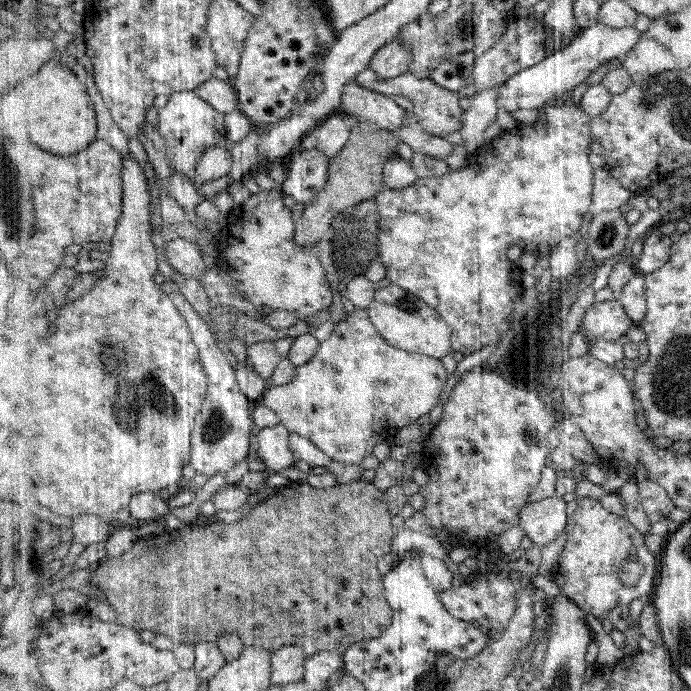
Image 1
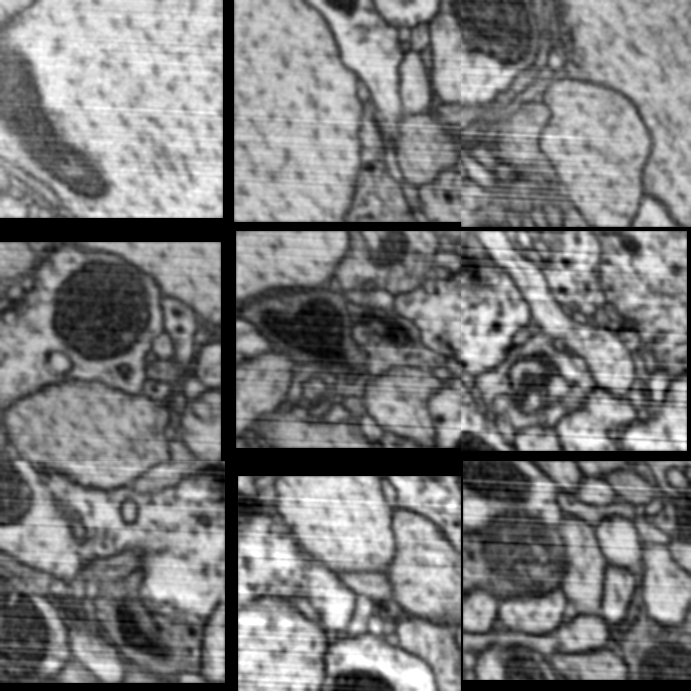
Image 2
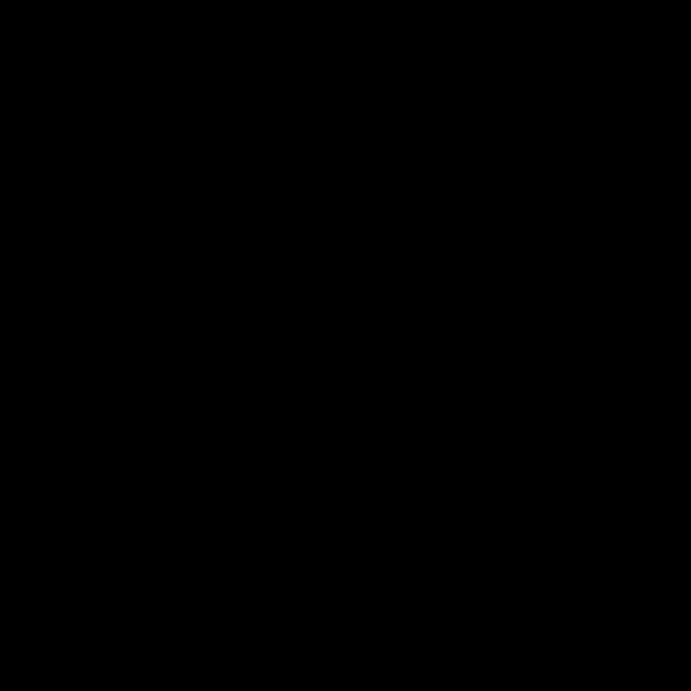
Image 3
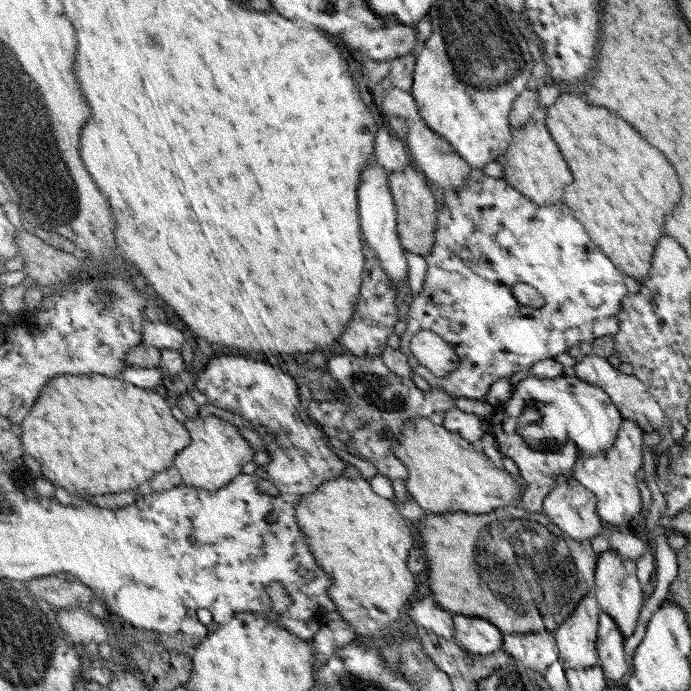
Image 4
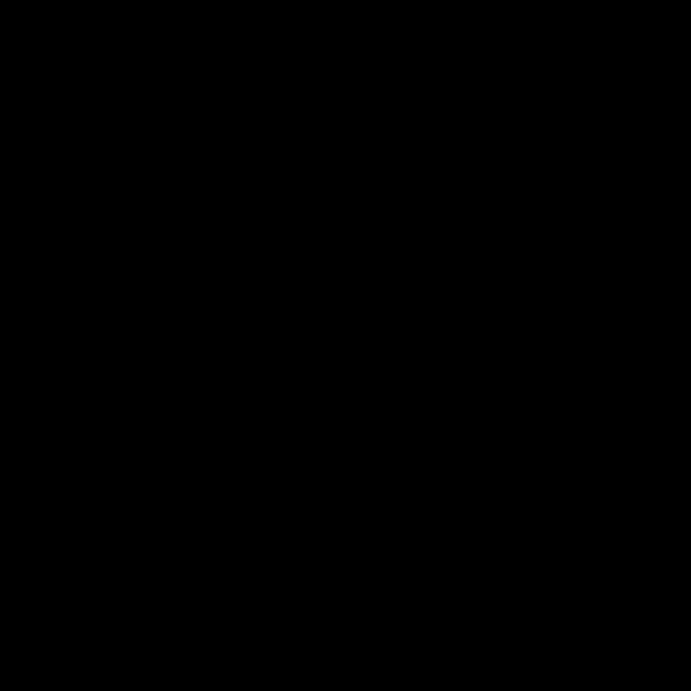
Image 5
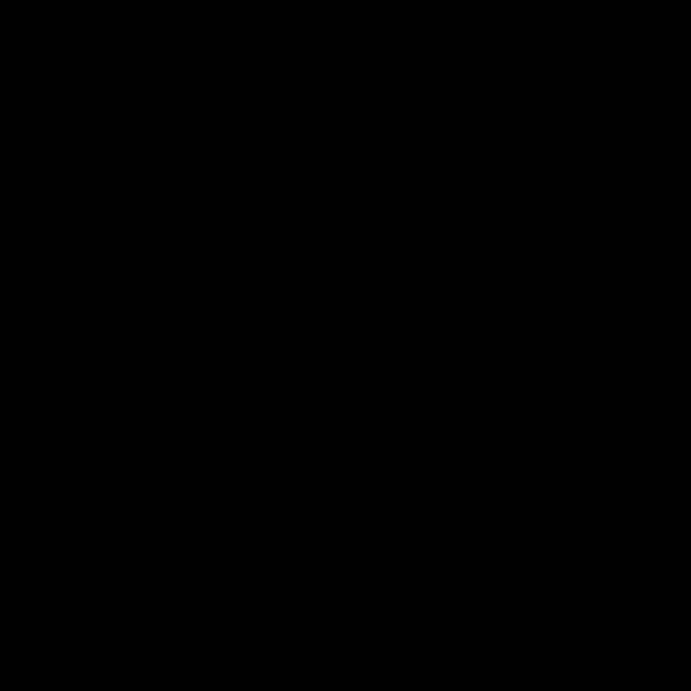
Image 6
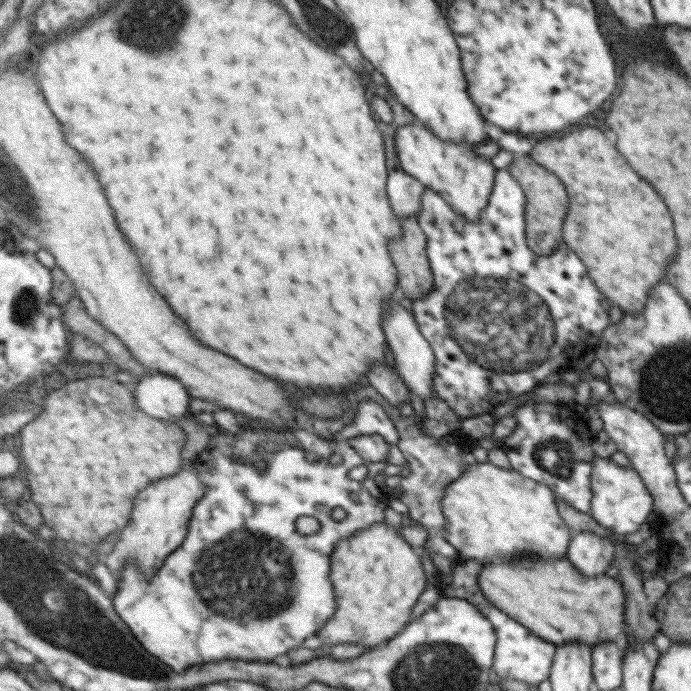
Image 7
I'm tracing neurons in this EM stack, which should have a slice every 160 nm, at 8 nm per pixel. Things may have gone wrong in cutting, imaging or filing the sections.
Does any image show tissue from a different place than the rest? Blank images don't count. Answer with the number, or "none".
1

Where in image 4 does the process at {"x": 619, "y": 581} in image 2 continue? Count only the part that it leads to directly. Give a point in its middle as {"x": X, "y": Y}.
{"x": 610, "y": 642}

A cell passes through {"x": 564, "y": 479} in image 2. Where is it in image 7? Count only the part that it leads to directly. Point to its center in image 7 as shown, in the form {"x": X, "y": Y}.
{"x": 592, "y": 552}

